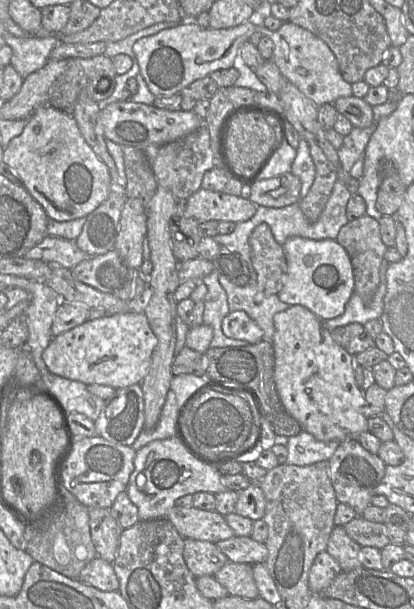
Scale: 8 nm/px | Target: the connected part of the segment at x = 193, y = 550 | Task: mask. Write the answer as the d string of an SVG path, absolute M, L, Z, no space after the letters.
M184 538L183 557L195 577L214 576L229 561L215 543L190 538Z

